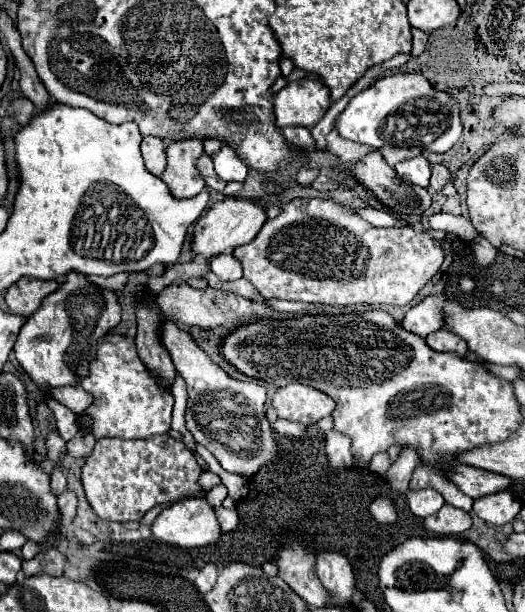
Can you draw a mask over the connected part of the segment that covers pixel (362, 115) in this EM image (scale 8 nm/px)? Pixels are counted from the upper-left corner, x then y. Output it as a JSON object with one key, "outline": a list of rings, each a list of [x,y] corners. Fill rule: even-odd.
{"outline":[[[421,74],[385,76],[357,94],[335,122],[341,138],[367,144],[375,150],[391,144],[399,148],[417,146],[429,152],[447,152],[459,140],[463,126],[457,102],[445,92],[437,92]]]}

